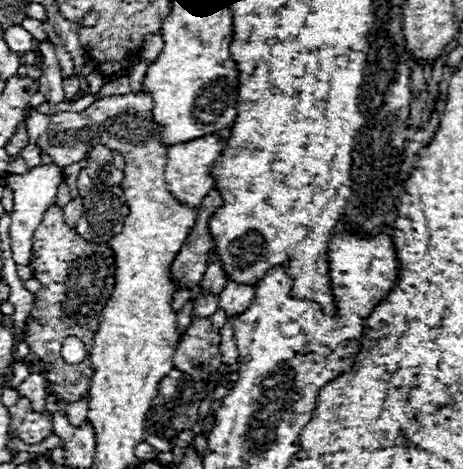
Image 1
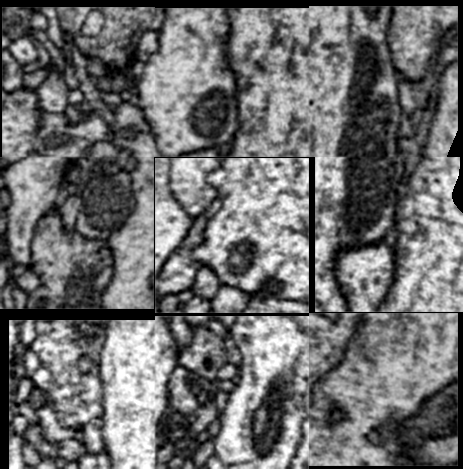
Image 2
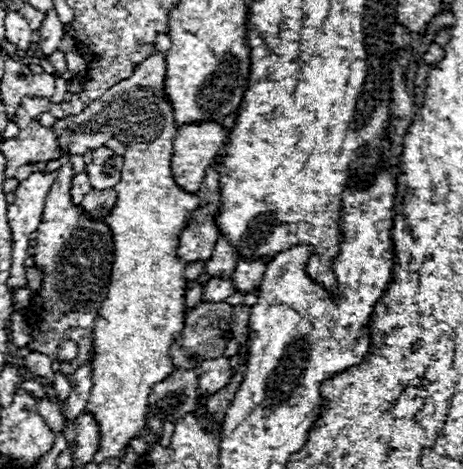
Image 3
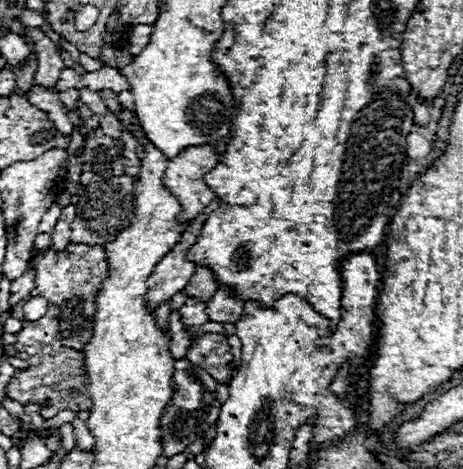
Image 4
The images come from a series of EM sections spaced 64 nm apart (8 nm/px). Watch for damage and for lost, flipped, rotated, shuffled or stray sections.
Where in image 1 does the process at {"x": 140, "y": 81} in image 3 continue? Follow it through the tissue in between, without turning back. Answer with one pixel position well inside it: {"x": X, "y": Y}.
{"x": 132, "y": 353}

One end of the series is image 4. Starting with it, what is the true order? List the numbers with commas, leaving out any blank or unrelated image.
4, 2, 1, 3

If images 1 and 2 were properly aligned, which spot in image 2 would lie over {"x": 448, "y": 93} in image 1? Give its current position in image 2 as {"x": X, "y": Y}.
{"x": 433, "y": 91}

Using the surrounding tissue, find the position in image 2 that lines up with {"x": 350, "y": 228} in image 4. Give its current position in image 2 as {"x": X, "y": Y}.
{"x": 357, "y": 230}

